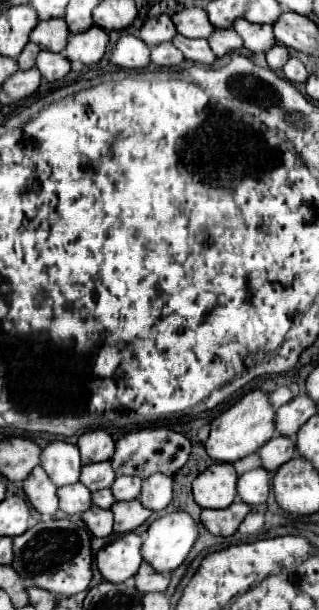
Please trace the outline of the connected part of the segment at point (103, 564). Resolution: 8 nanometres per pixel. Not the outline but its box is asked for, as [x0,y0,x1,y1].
[96,533,142,583]

